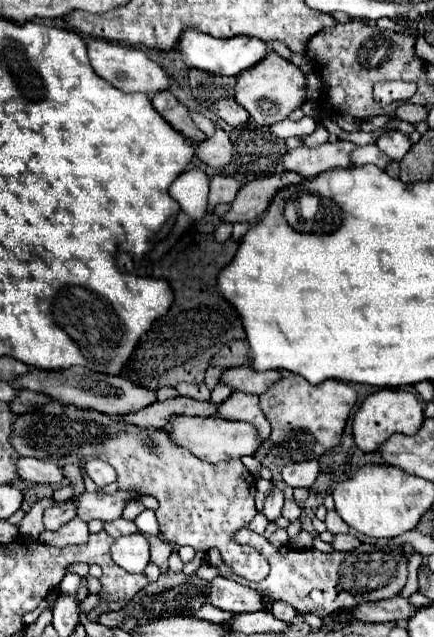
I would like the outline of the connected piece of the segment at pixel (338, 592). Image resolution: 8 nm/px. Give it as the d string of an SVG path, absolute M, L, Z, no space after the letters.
M247 527L241 528L233 539L238 543L257 547L257 551L261 551L271 565L271 573L267 579L259 583L247 583L261 595L267 609L275 601L285 601L299 613L309 611L325 619L331 613L355 607L355 603L379 601L397 595L407 581L407 557L405 551L401 551L399 547L361 545L353 551L333 551L329 555L317 549L275 549L265 537Z

